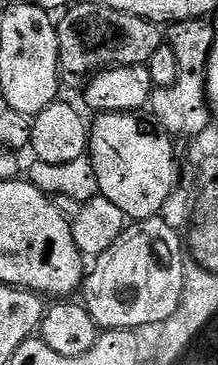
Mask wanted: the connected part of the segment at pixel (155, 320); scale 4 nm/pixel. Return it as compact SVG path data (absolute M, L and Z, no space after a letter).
M157 216L155 218L146 218L143 220L136 220L125 229L124 234L119 240L112 245L105 254L99 255L95 259L96 262L91 263L90 269L87 271L82 287L82 305L90 312L90 316L94 320L94 324L101 331L107 332L110 330L135 330L137 332L143 331L143 326L159 327L166 320L170 320L170 316L174 316L174 312L178 312L178 304L182 300L182 284L183 284L183 258L186 255L186 246L180 238L176 235L176 230L168 222L163 222L163 217Z

